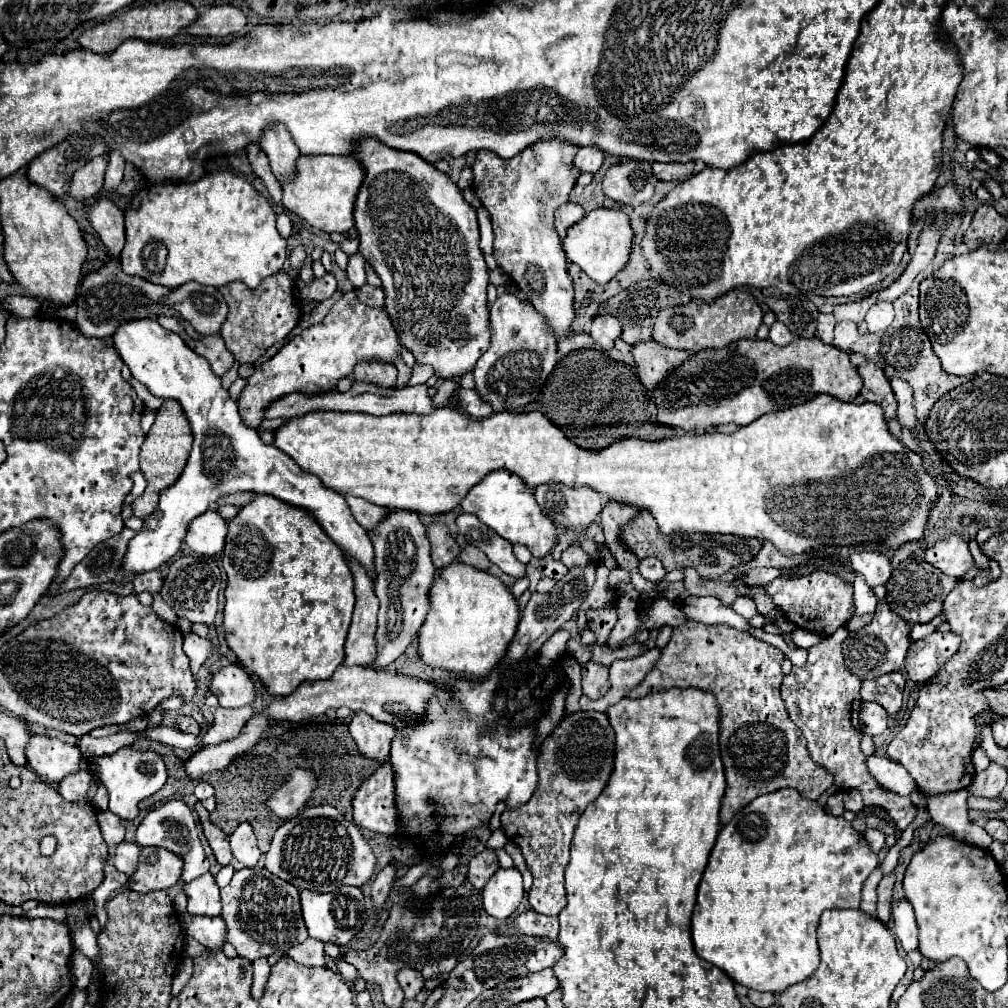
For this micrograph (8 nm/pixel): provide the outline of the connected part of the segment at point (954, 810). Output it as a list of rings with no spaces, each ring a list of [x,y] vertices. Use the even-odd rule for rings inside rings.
[[[968,790],[930,796],[926,810],[932,822],[946,828],[956,840],[966,842],[970,846],[978,846],[978,848],[988,848],[992,838],[986,834],[984,828],[976,826],[968,818],[966,798],[968,798]]]

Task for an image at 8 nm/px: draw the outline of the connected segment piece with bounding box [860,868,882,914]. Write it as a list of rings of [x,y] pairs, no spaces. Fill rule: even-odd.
[[[876,868],[862,886],[862,904],[860,908],[868,914],[876,914],[876,886],[882,880],[882,872]]]

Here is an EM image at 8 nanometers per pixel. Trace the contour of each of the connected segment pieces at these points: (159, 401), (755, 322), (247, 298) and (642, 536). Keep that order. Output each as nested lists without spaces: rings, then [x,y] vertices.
[[[131,377],[129,383],[136,391],[137,396],[143,401],[145,407],[157,411],[160,406],[162,406],[164,399],[151,394],[149,390],[135,378]]]
[[[730,290],[728,294],[720,296],[712,304],[696,302],[692,300],[690,304],[684,306],[674,306],[674,308],[664,308],[654,324],[654,340],[662,346],[674,348],[674,350],[688,350],[688,352],[698,352],[698,350],[714,350],[728,346],[730,342],[742,340],[742,338],[756,338],[756,332],[762,324],[762,310],[756,302],[756,298],[748,290]]]
[[[278,272],[266,278],[254,290],[250,290],[242,282],[230,282],[228,286],[220,288],[230,308],[220,334],[226,342],[226,348],[234,354],[236,362],[254,364],[270,346],[284,340],[292,332],[292,328],[298,324],[300,314],[302,314],[300,302],[294,300],[292,290],[294,290],[294,280],[284,272]]]
[[[640,512],[630,524],[626,524],[620,532],[622,542],[638,556],[648,558],[654,556],[662,562],[666,570],[680,570],[680,568],[694,568],[700,578],[704,580],[716,580],[722,574],[730,572],[732,568],[748,564],[758,552],[760,552],[760,540],[758,538],[742,538],[742,536],[722,536],[722,534],[662,534],[658,530],[656,520],[648,512]]]

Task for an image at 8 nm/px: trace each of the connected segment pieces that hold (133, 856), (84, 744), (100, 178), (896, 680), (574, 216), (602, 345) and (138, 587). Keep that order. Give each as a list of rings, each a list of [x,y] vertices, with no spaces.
[[[122,842],[116,848],[116,856],[112,862],[120,872],[124,872],[130,878],[138,866],[138,856],[140,856],[140,848],[134,842]]]
[[[118,732],[114,736],[106,736],[106,738],[92,738],[92,736],[82,736],[80,740],[76,740],[76,746],[80,748],[80,752],[84,754],[84,758],[88,758],[90,762],[98,756],[104,754],[114,754],[116,750],[120,750],[122,746],[130,746],[132,740],[136,736],[132,732]]]
[[[96,156],[88,164],[78,168],[74,178],[72,178],[68,194],[74,200],[80,200],[80,202],[96,196],[100,192],[100,188],[102,188],[102,182],[104,182],[106,164],[108,164],[106,156]]]
[[[890,672],[890,674],[876,678],[876,680],[864,680],[862,690],[860,690],[860,698],[862,700],[874,700],[880,706],[884,706],[884,710],[890,716],[896,716],[898,710],[902,708],[904,686],[906,686],[904,674]]]
[[[566,202],[562,204],[556,212],[554,212],[554,226],[556,226],[556,232],[560,238],[566,236],[566,230],[576,224],[582,216],[586,214],[586,210],[580,206],[580,204],[574,204],[574,202]]]
[[[596,316],[590,328],[590,336],[602,352],[610,352],[614,348],[616,338],[620,338],[622,326],[614,316]]]
[[[154,570],[154,572],[144,572],[144,574],[138,574],[138,576],[132,580],[132,584],[134,584],[134,592],[136,592],[136,594],[140,594],[142,590],[148,590],[150,594],[154,594],[154,592],[158,592],[160,586],[162,586],[162,576],[160,576],[158,570]]]

